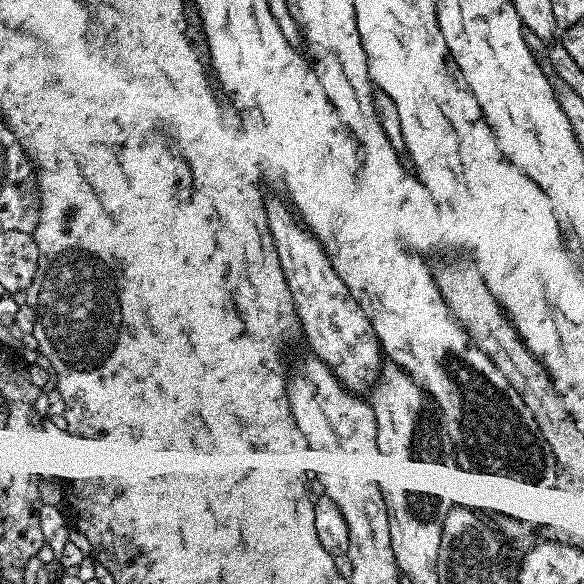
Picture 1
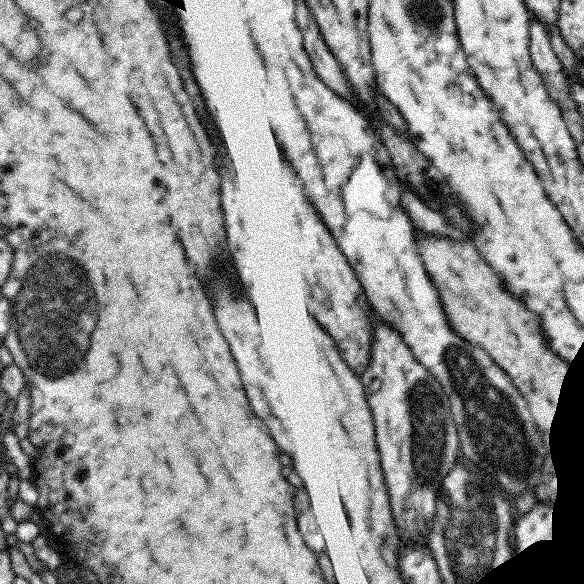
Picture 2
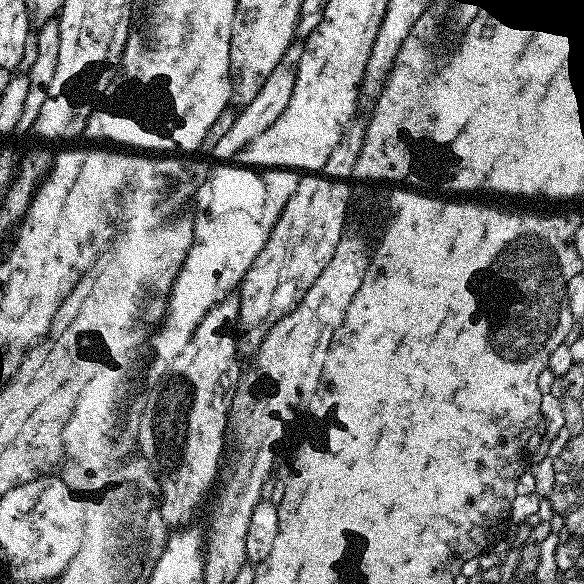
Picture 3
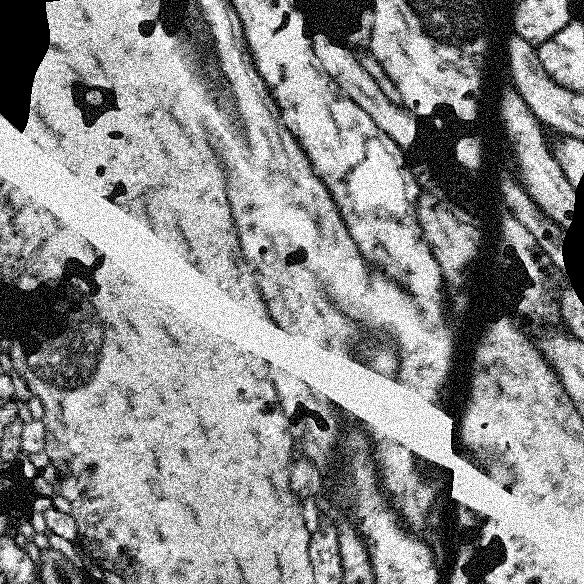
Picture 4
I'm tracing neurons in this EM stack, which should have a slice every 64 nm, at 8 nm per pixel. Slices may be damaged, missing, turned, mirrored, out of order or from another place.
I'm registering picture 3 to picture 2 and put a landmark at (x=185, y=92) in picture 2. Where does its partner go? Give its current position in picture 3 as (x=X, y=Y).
(x=374, y=115)

